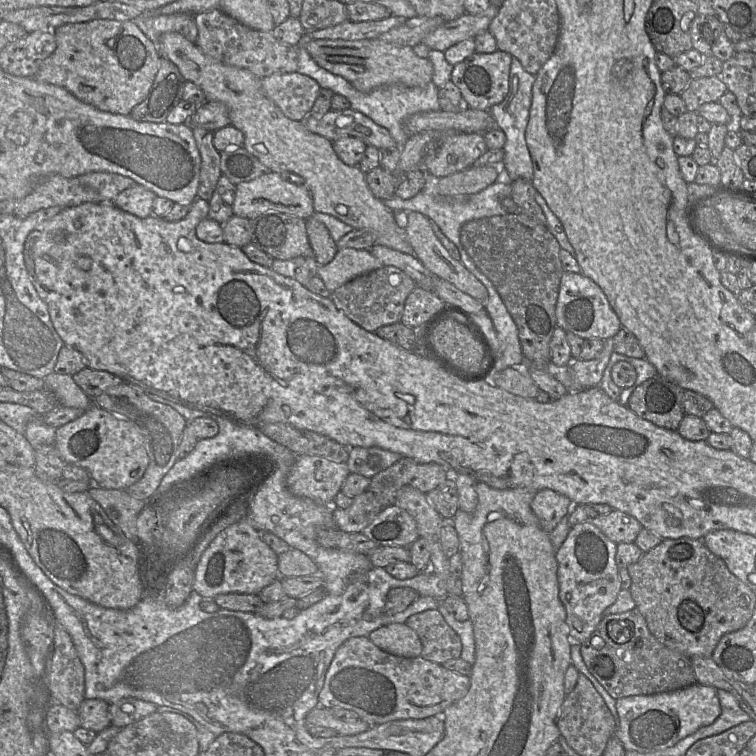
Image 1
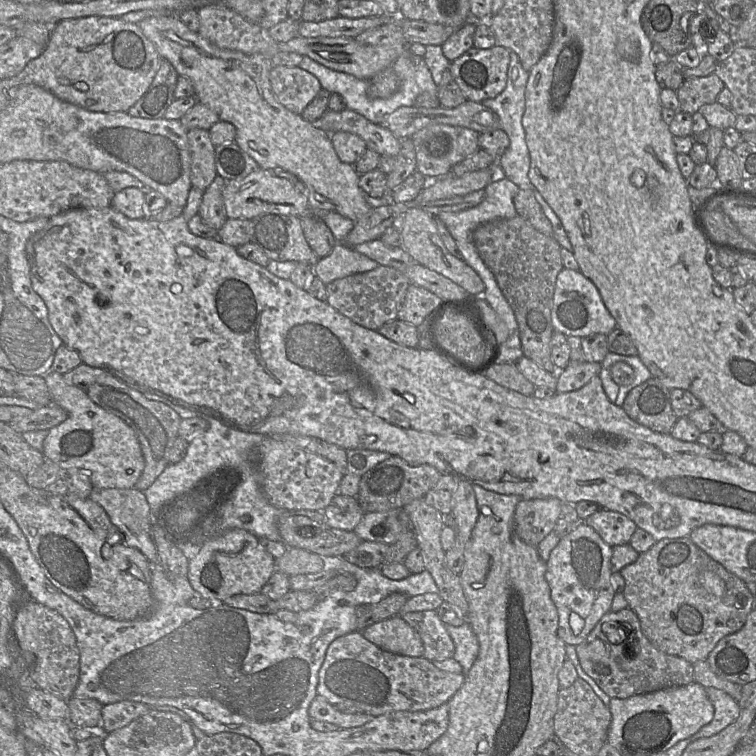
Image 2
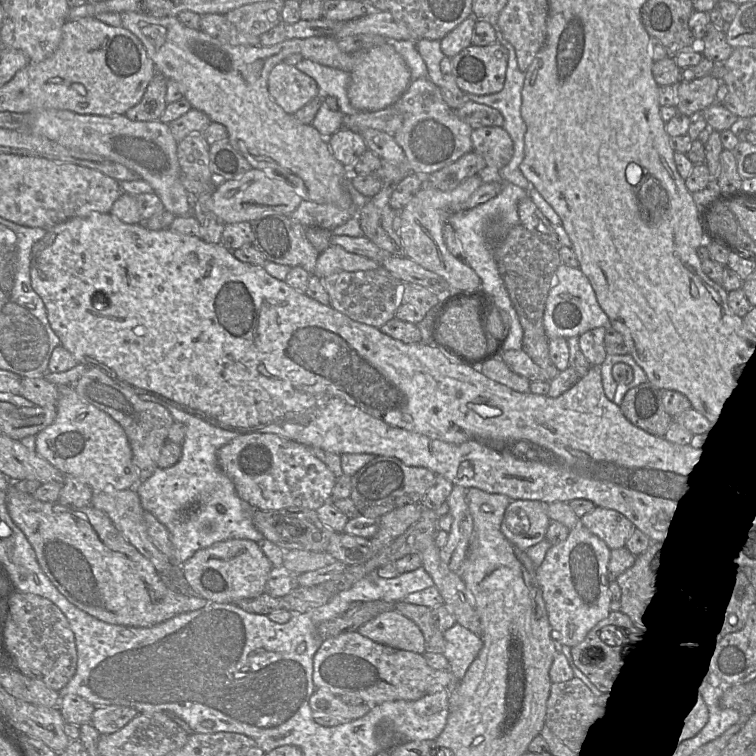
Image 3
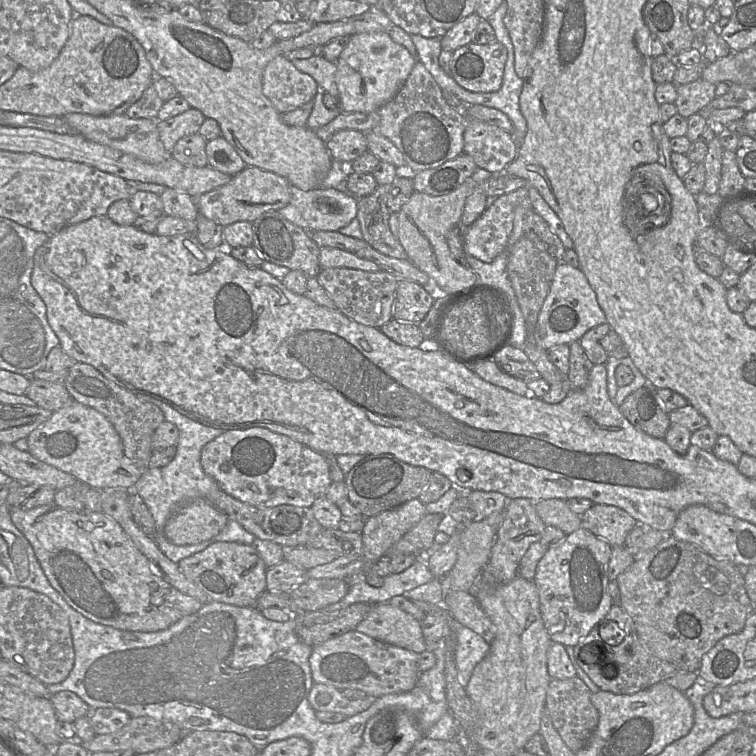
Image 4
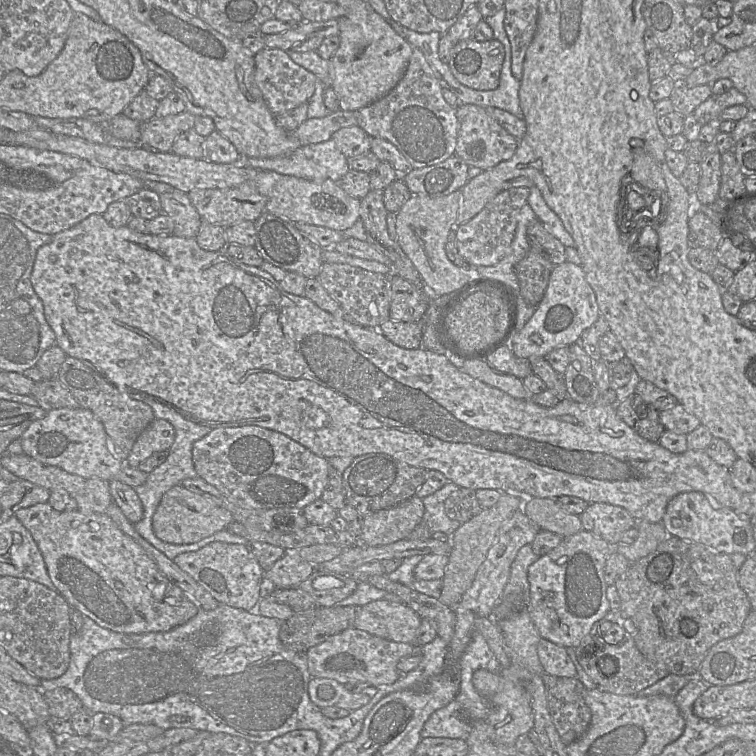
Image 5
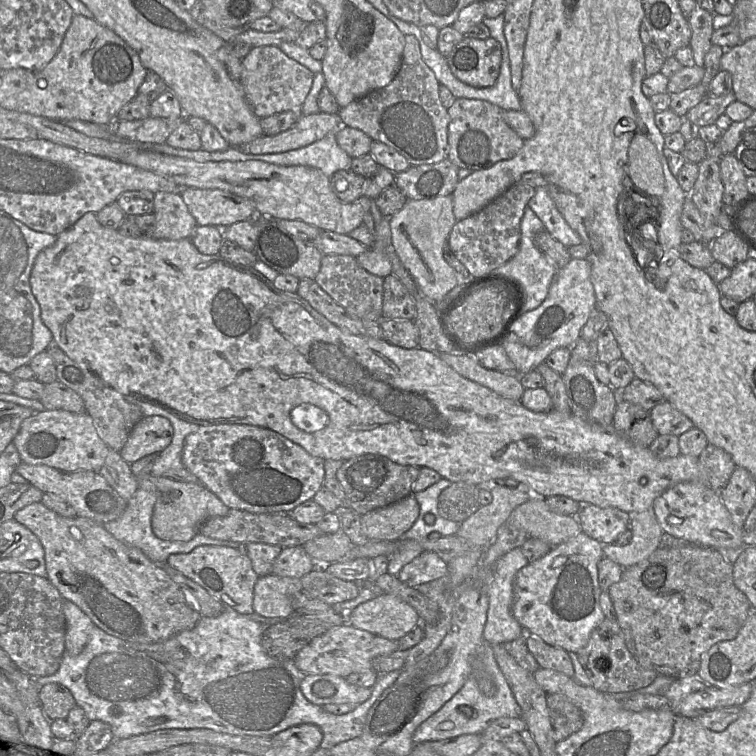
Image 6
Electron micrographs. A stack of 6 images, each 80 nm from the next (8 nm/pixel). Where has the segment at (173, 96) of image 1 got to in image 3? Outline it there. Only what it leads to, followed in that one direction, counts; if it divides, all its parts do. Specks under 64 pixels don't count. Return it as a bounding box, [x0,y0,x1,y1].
[125,73,167,121]

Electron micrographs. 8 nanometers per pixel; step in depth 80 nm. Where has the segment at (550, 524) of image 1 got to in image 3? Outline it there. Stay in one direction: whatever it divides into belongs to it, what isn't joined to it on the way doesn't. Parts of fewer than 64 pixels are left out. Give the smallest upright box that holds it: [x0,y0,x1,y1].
[501,500,551,551]

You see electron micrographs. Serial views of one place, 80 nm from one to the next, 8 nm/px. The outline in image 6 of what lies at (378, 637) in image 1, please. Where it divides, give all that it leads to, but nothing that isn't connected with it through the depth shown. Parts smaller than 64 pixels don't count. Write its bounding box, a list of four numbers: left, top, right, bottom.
[347,593,420,641]

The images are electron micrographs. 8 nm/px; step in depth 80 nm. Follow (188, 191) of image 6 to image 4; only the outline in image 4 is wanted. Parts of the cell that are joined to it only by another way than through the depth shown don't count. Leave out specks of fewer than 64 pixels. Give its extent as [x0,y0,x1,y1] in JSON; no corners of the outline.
[195,165,290,227]

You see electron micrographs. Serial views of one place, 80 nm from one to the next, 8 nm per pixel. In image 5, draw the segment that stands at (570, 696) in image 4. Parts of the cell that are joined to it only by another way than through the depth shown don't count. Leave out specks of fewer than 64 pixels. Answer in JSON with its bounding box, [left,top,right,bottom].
[547,677,591,745]

